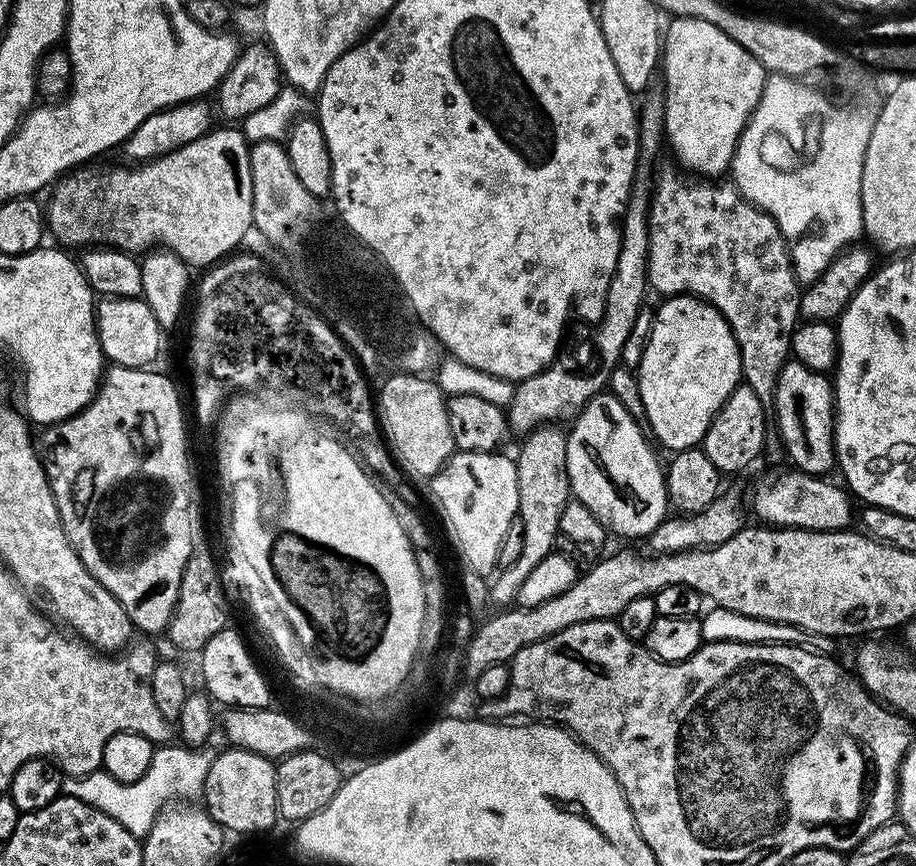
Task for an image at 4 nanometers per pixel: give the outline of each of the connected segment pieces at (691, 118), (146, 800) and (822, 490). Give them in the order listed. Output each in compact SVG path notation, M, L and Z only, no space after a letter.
M682 16L673 19L671 23L662 36L666 45L662 64L665 69L668 67L664 110L666 144L669 149L672 147L673 154L677 156L675 159L685 169L689 168L689 173L700 178L720 178L723 172L725 175L731 169L736 143L740 141L748 119L762 98L766 69L750 53L742 50L742 46L738 46L730 34L722 34L722 30L718 30L718 26L710 26L710 22Z
M160 746L152 753L152 760L139 778L131 782L116 779L115 776L108 775L103 770L89 772L81 775L70 788L71 795L76 796L82 802L86 802L100 808L106 814L110 814L110 818L114 818L122 826L126 826L126 830L130 830L130 834L134 834L137 838L147 836L148 831L152 829L152 823L156 820L156 814L162 807L164 795L167 794L168 788L172 788L176 784L179 776L184 776L188 771L199 773L202 764L196 761L196 756L191 747L179 746L180 748L172 749L172 746Z
M788 470L785 476L764 480L752 492L752 508L757 521L777 528L810 528L819 532L839 532L853 523L854 500L839 483L831 484L824 476L811 476L799 470Z

